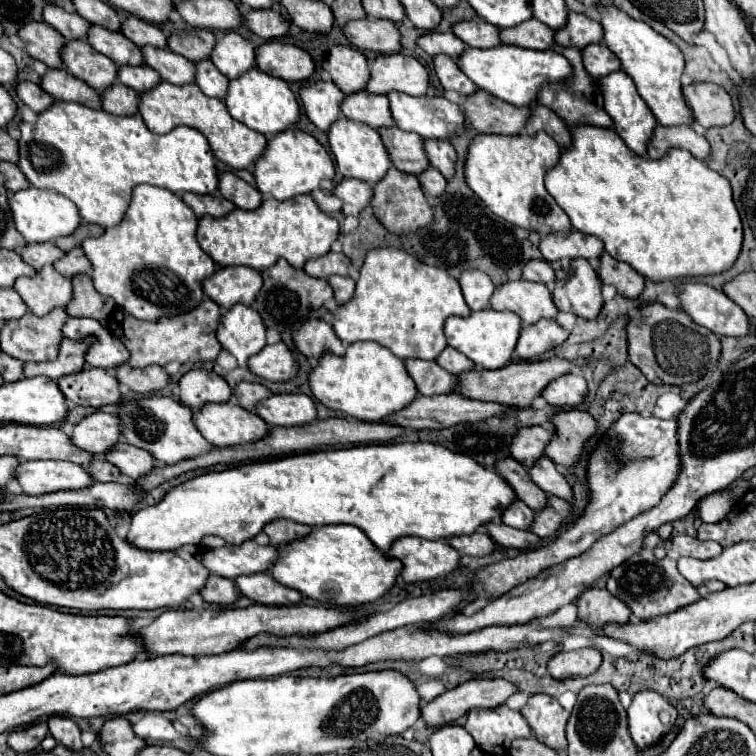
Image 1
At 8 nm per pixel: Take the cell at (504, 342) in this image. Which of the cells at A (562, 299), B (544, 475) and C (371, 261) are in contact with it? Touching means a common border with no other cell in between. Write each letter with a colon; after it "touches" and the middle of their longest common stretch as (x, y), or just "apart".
A: apart
B: apart
C: touches (446, 320)

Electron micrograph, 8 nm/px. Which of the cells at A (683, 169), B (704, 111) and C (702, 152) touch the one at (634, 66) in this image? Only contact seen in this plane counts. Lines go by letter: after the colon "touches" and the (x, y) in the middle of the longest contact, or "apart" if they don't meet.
A: apart
B: touches (688, 105)
C: touches (676, 125)

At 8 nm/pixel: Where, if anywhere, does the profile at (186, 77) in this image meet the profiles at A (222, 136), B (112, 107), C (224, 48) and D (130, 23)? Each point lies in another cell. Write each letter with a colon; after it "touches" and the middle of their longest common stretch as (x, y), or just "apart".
A: touches (176, 84)
B: apart
C: apart
D: touches (154, 46)

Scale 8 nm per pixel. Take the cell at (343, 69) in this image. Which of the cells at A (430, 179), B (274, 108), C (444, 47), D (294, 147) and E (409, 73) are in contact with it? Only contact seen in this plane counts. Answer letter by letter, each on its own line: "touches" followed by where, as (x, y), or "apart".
A: apart
B: apart
C: apart
D: apart
E: touches (370, 75)

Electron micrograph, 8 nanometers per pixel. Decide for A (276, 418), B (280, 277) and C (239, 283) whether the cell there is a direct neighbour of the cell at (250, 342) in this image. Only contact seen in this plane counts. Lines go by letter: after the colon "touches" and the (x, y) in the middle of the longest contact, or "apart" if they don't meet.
A: apart
B: touches (259, 316)
C: touches (236, 304)

